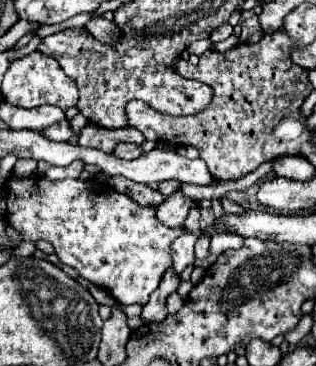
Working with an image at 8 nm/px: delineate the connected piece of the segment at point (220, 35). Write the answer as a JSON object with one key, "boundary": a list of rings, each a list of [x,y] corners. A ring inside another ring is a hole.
{"boundary":[[[224,23],[212,32],[210,39],[212,43],[223,41],[232,35],[233,31],[234,28],[229,23]]]}

